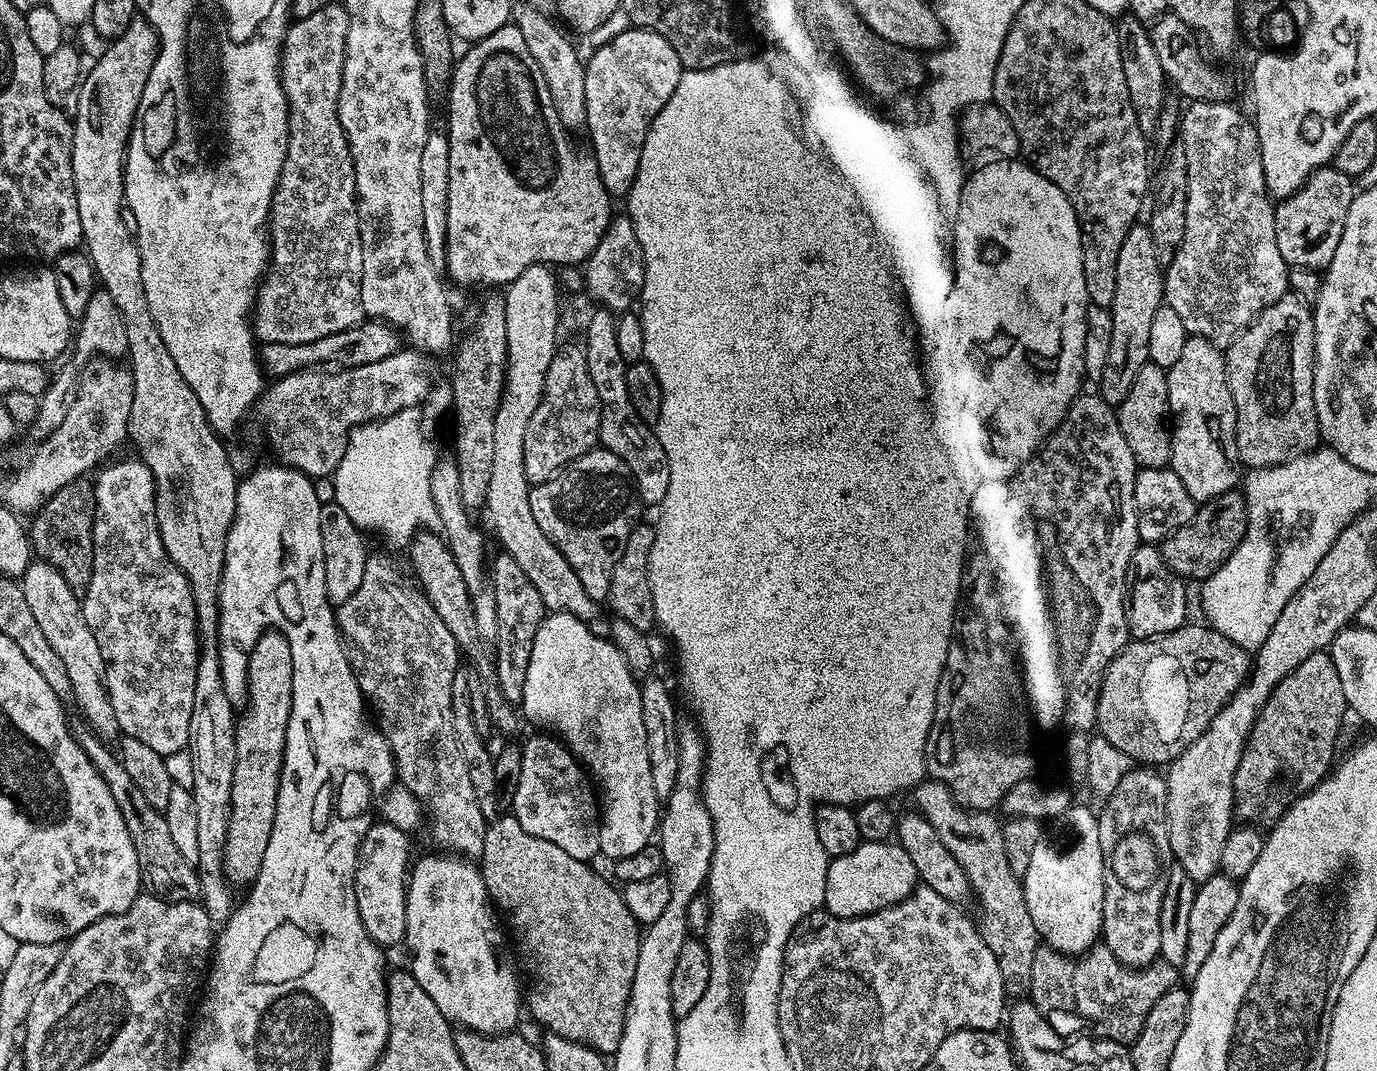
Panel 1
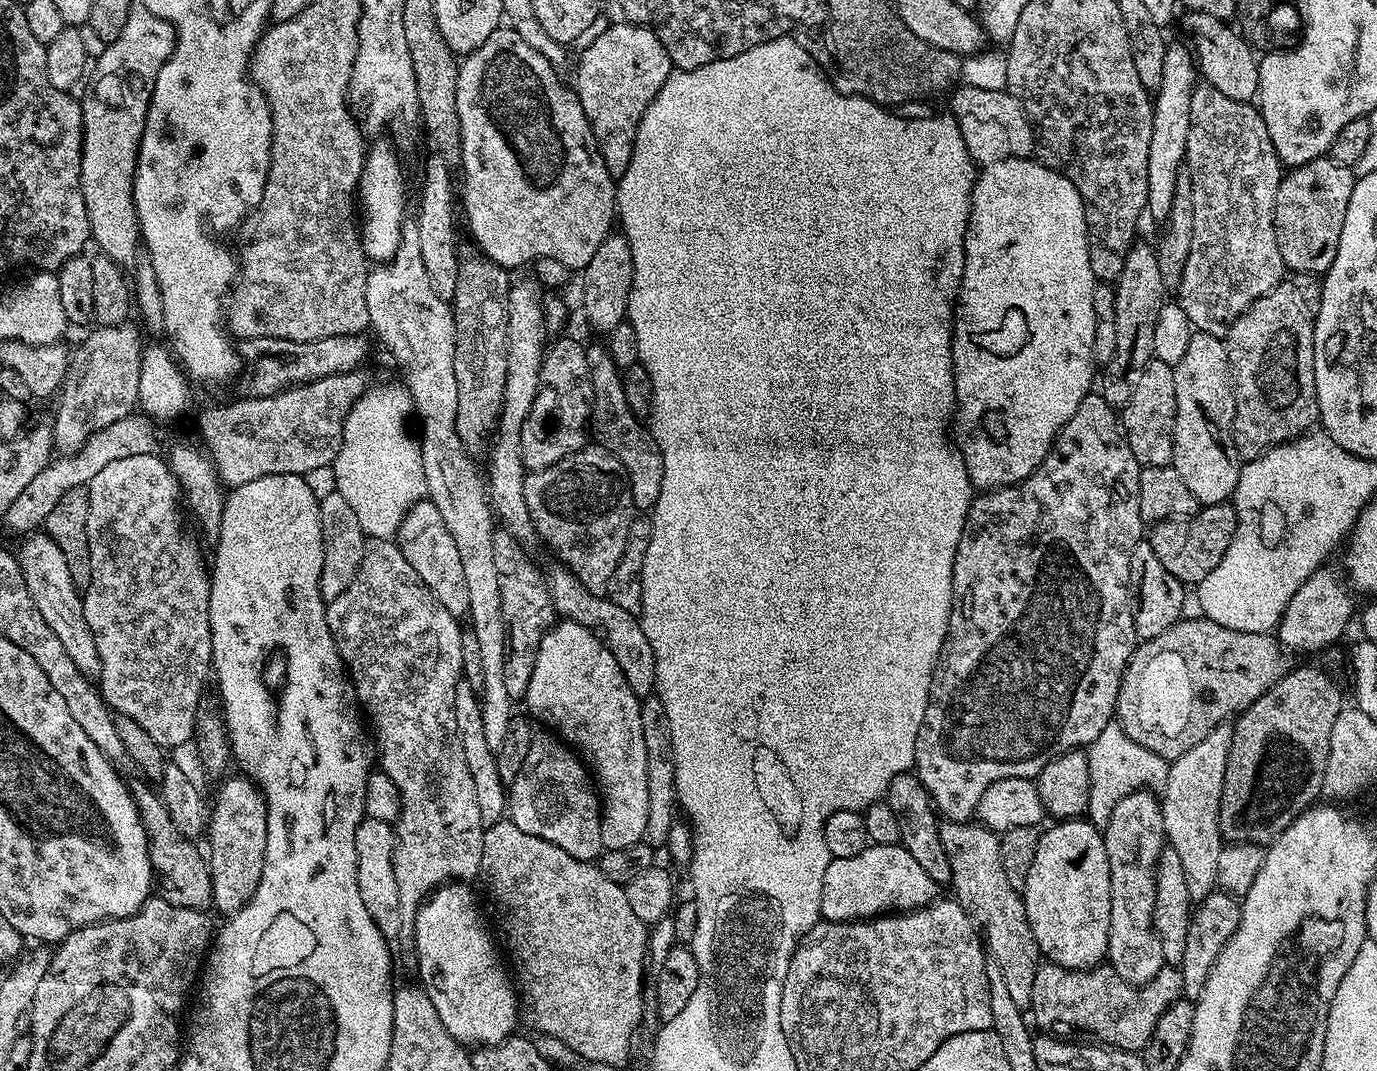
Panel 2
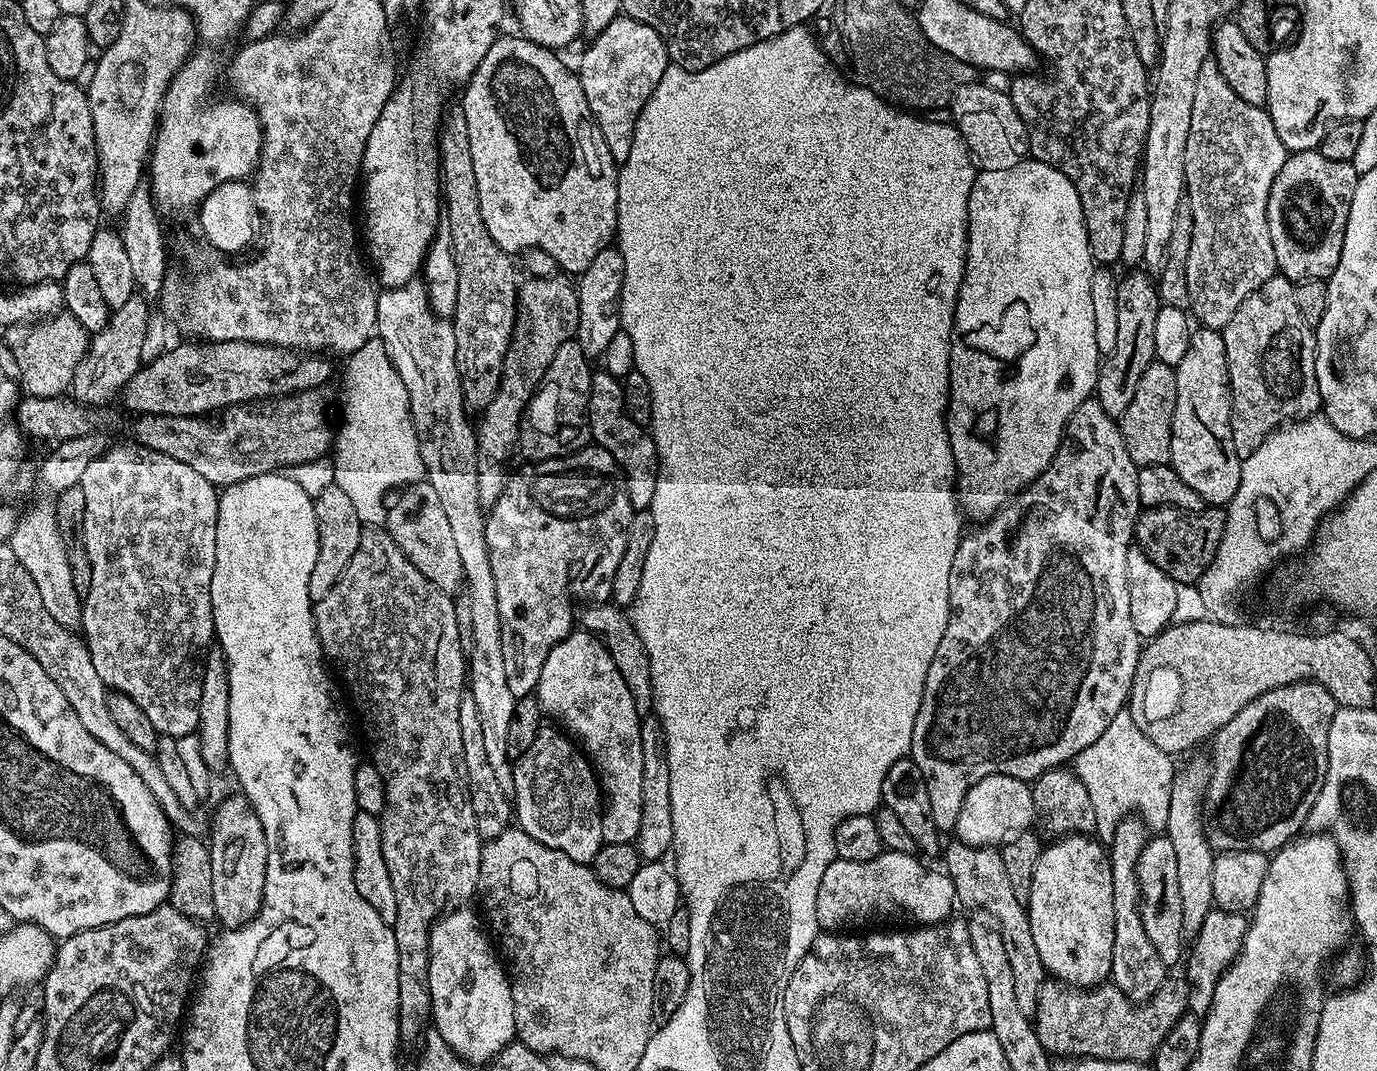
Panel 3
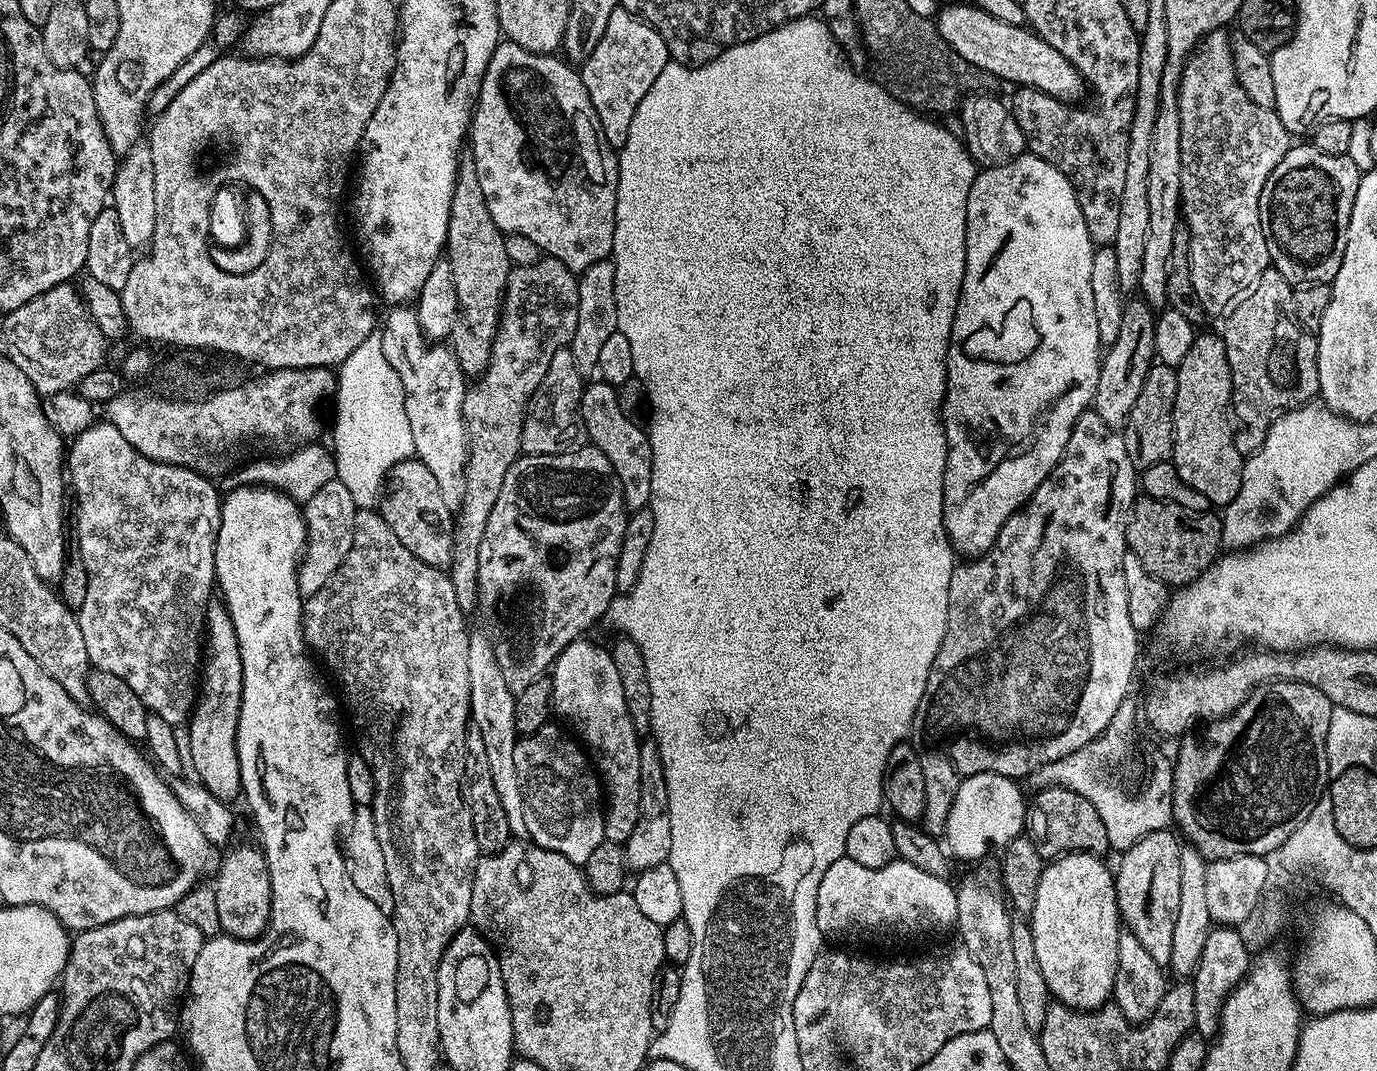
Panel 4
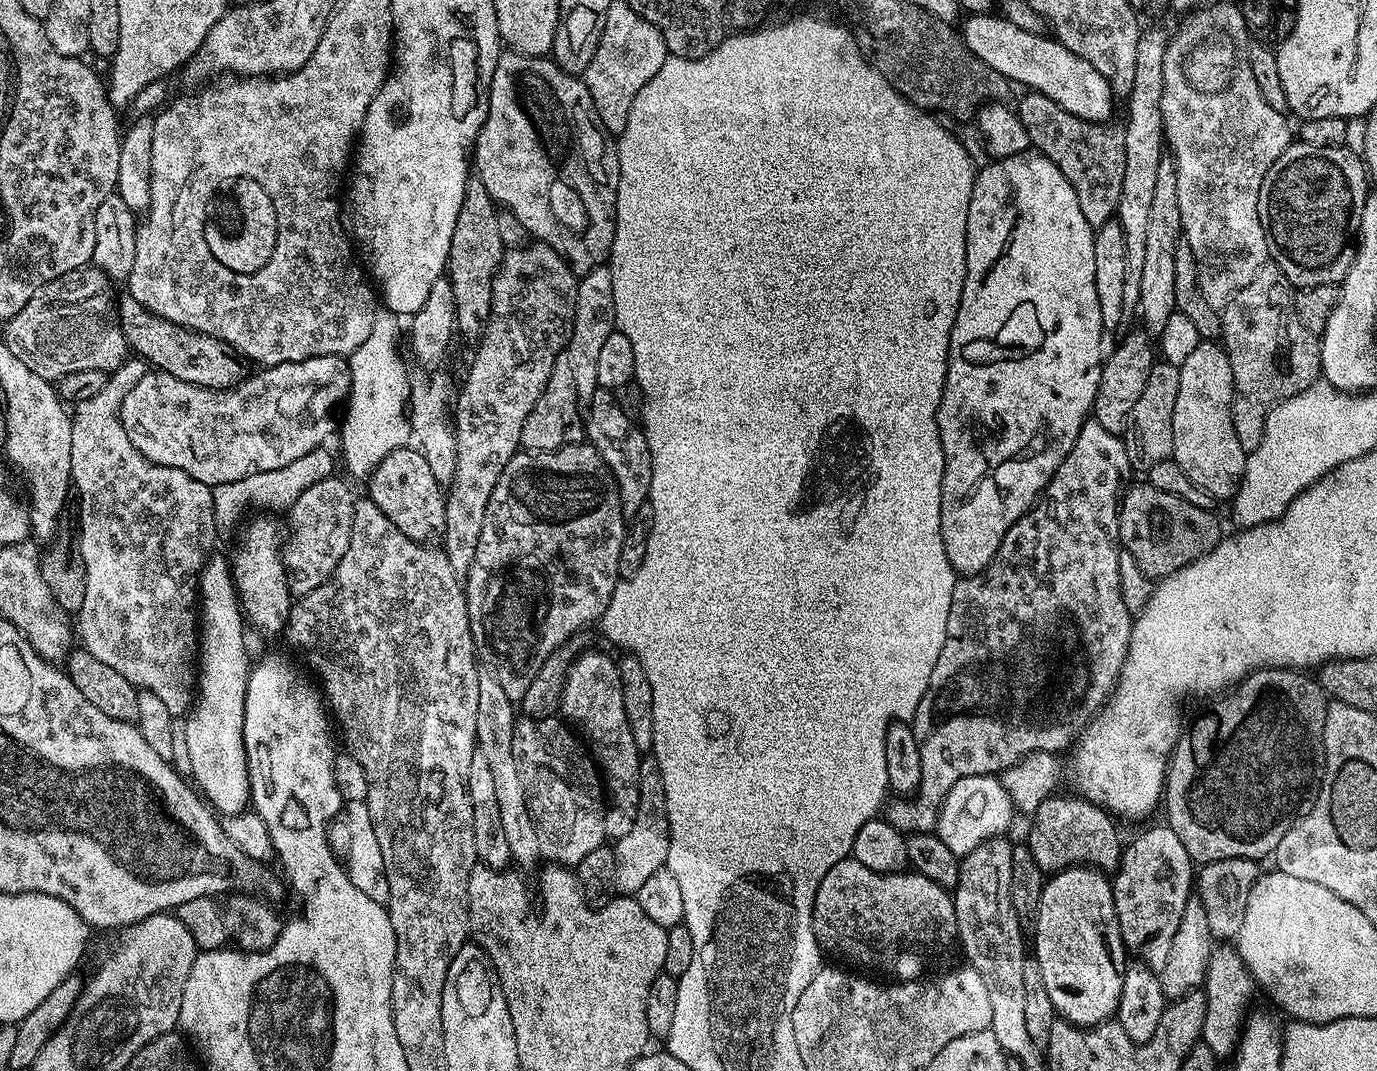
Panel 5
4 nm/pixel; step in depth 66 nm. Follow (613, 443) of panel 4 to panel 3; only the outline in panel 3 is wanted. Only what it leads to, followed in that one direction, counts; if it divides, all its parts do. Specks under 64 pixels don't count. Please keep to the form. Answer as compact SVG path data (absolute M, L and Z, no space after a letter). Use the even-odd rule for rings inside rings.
M603 370L593 371L588 403L588 431L591 439L604 448L618 462L620 473L626 482L626 494L630 494L633 509L651 509L654 486L658 486L658 450L645 425L634 422L624 408L624 385L617 377Z

